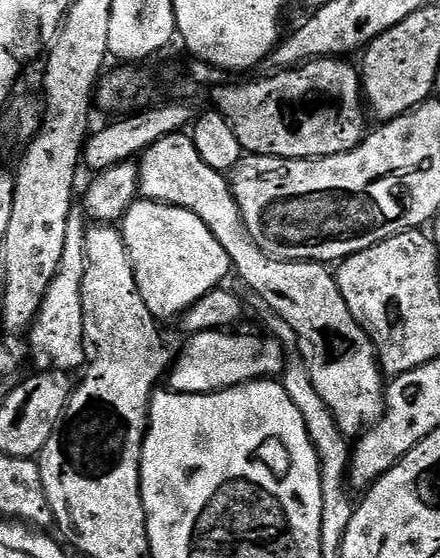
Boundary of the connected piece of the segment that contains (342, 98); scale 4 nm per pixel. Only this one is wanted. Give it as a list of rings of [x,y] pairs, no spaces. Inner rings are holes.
[[[341,57],[310,59],[297,67],[274,70],[262,79],[246,83],[221,83],[213,91],[216,114],[222,115],[241,141],[241,151],[250,155],[270,155],[280,159],[322,159],[347,153],[358,147],[367,134],[366,104],[358,68]]]

